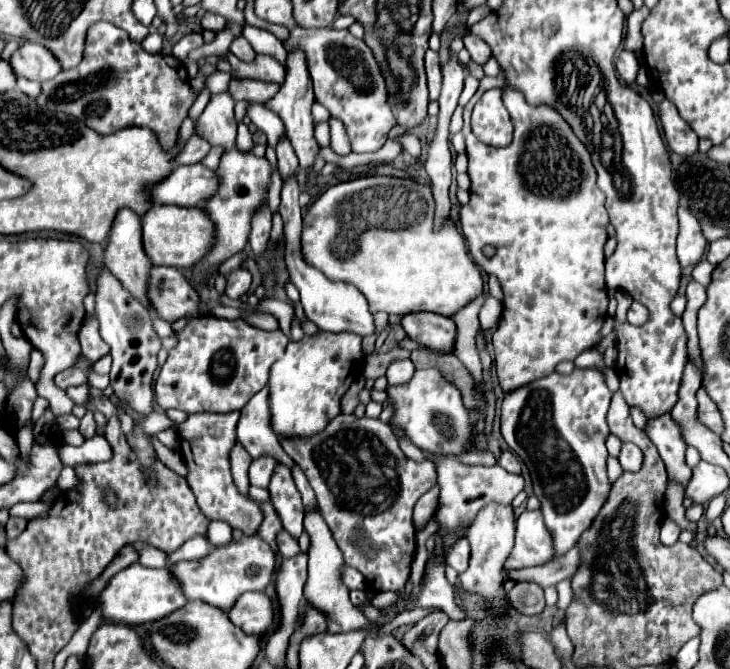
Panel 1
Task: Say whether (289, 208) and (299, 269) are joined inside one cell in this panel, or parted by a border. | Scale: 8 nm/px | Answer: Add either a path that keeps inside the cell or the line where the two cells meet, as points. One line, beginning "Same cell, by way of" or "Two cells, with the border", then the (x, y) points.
Same cell, by way of (293, 238)

